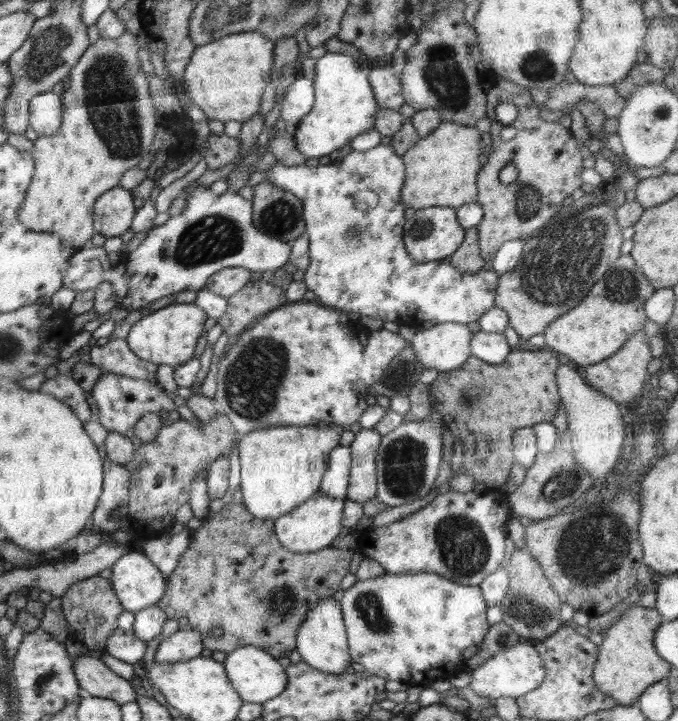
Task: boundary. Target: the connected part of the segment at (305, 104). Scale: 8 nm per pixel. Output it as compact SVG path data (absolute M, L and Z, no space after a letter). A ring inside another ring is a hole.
M298 76L290 84L282 100L280 116L284 122L298 125L299 122L312 110L315 103L313 80L304 76Z

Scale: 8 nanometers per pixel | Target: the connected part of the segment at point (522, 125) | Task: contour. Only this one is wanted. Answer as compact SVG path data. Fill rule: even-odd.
M506 79L498 82L488 91L486 117L490 119L490 138L492 143L488 160L477 174L477 196L474 202L480 204L483 219L475 226L479 232L478 245L485 261L494 259L500 246L508 240L524 239L550 222L565 198L582 186L580 173L584 169L584 156L576 140L570 135L569 128L558 121L547 122L540 117L540 107L532 100L528 89ZM498 104L515 104L518 116L506 128L514 128L514 138L502 141L505 125L496 120L494 110ZM507 164L514 164L518 178L510 184L502 184L498 179L500 170Z

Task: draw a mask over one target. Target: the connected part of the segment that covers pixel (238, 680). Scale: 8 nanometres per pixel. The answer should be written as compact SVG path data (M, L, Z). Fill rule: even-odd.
M242 646L229 652L223 661L230 684L236 689L243 702L263 703L278 696L286 688L287 674L285 668L274 660L268 652L256 646Z

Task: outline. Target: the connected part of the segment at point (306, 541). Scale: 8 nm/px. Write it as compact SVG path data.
M316 491L302 504L296 506L288 514L280 516L274 522L275 535L280 544L295 553L307 553L330 547L332 541L340 533L345 499L335 499Z

